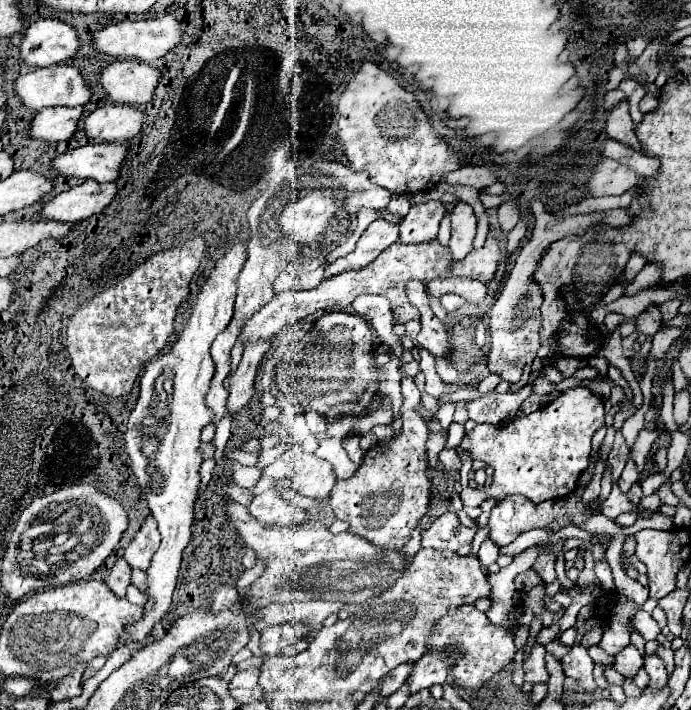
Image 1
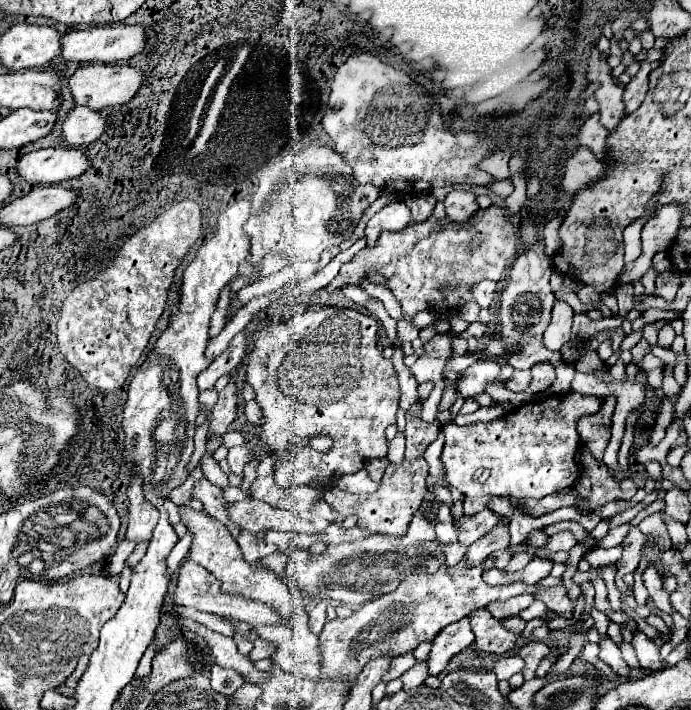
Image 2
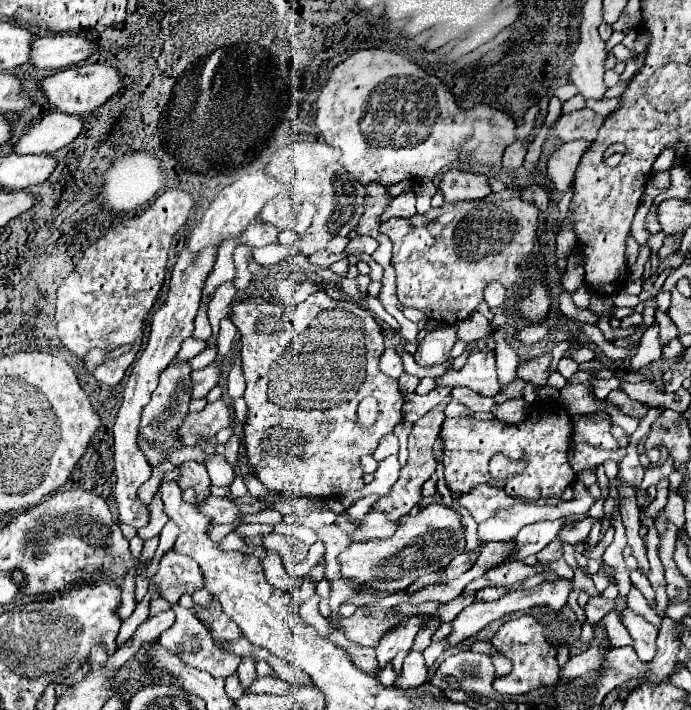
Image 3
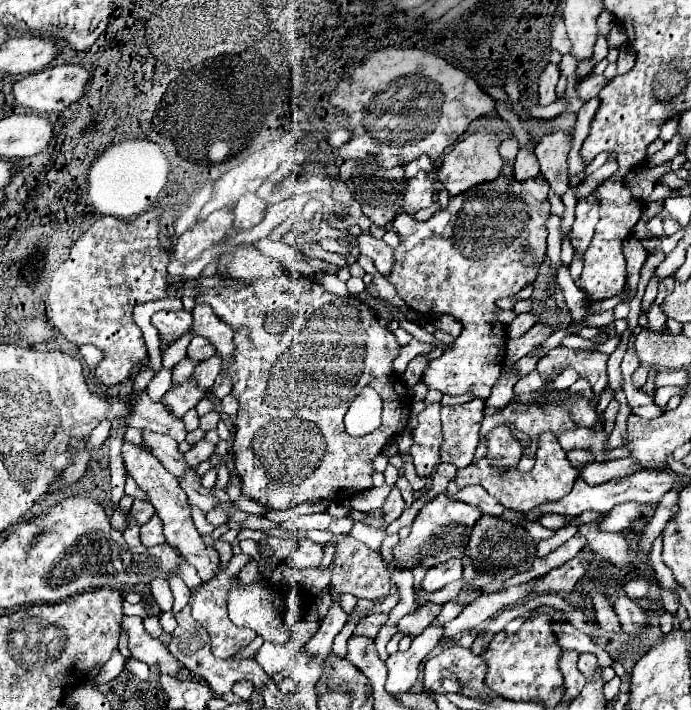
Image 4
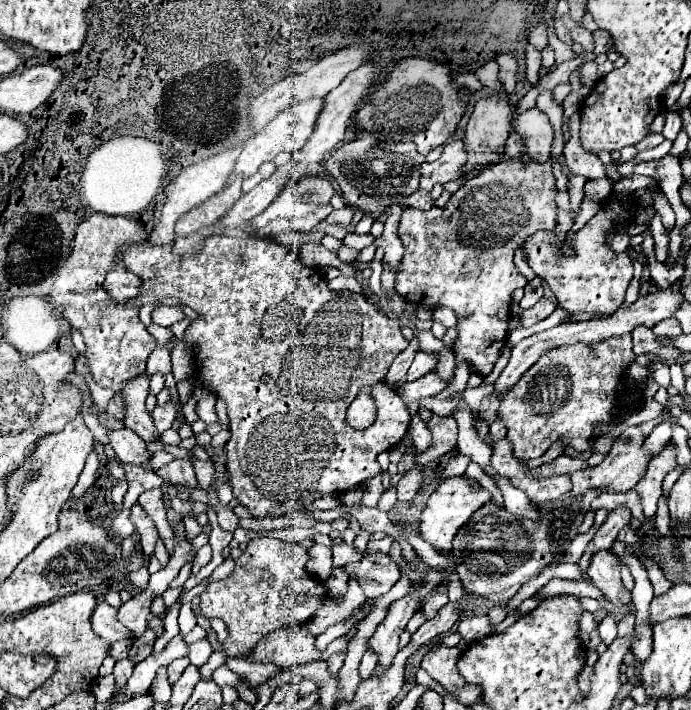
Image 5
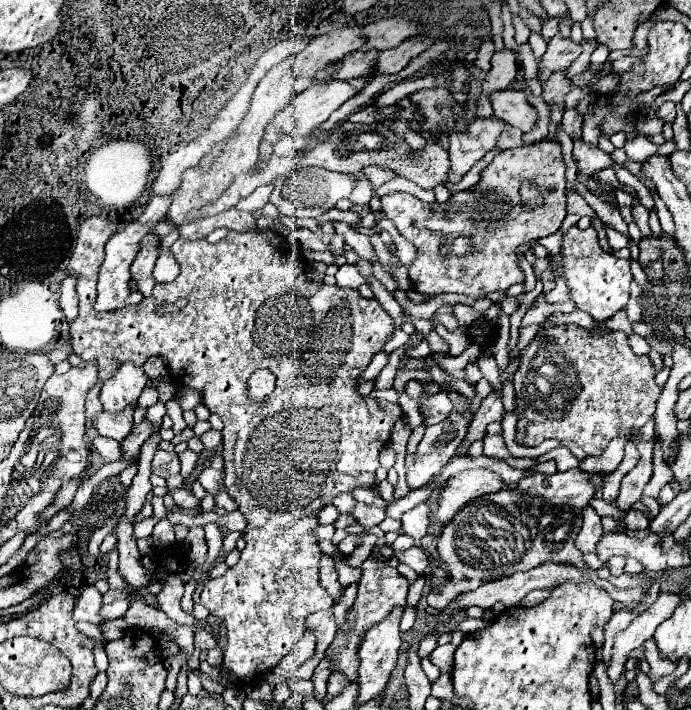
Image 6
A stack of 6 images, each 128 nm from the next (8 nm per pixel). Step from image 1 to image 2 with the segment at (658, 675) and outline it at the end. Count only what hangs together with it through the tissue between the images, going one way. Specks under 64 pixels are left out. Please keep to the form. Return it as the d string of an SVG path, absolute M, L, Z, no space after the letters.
M636 632L632 646L636 650L636 658L640 660L642 668L648 668L650 672L658 672L664 668L664 664L660 660L660 648L648 636L644 636L642 632Z

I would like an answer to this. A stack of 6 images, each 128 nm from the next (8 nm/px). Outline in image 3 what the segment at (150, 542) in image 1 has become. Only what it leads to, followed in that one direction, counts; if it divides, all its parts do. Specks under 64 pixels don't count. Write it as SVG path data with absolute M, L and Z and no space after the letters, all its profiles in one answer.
M184 248L180 252L180 258L178 258L174 270L172 270L172 276L170 276L168 298L166 298L164 306L160 310L156 310L154 316L152 316L148 346L142 352L142 356L136 360L130 376L128 376L122 406L120 406L118 418L114 422L114 468L116 468L116 474L118 474L118 482L114 486L114 498L118 502L118 518L120 518L120 522L126 522L126 524L134 526L136 530L144 528L150 520L148 506L138 500L138 488L152 474L152 468L146 462L146 456L140 452L140 448L136 444L136 434L138 434L142 408L150 402L150 394L156 388L160 370L164 370L172 362L172 358L180 350L180 344L188 336L192 336L192 332L194 332L194 316L198 312L198 306L200 306L204 282L206 282L208 274L212 272L214 262L216 262L216 248L206 248L196 258L192 256L192 252L188 252L188 248Z

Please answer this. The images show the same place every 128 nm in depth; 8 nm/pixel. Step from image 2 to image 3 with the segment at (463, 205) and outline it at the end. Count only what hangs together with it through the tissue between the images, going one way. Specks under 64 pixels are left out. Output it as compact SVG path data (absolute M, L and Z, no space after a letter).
M458 170L444 174L440 182L440 190L446 202L462 202L462 200L472 202L472 200L482 200L490 194L486 176L458 172Z

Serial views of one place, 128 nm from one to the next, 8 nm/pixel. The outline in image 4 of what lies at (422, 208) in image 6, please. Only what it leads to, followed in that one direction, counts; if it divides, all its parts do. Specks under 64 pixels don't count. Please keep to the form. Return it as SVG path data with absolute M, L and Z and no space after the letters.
M540 176L534 180L508 180L496 178L494 182L478 184L468 192L450 198L450 204L444 210L438 210L428 222L418 222L408 214L396 214L392 222L392 230L400 236L400 246L394 248L394 266L388 276L398 296L418 314L426 318L438 318L442 314L450 314L460 320L466 330L461 332L451 349L444 352L442 358L432 360L422 374L422 380L428 388L436 388L444 394L464 394L472 392L476 398L486 400L490 396L490 388L498 380L506 354L506 330L494 318L494 310L498 308L496 298L514 296L528 284L532 284L538 276L536 268L530 268L522 262L520 254L524 248L542 254L546 250L546 218L550 214L548 202L548 182Z

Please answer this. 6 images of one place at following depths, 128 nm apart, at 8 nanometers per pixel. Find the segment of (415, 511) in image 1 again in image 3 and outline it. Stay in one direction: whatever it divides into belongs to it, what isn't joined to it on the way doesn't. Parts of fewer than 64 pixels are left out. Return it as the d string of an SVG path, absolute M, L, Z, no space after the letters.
M436 406L414 424L414 428L408 436L408 464L400 470L400 478L392 486L392 490L386 496L378 498L376 504L372 504L372 510L380 510L386 514L388 520L396 522L402 516L406 516L414 506L418 506L418 502L422 500L422 484L436 472L436 460L432 456L432 446L440 434L442 422L444 422L444 410L442 410L442 406Z

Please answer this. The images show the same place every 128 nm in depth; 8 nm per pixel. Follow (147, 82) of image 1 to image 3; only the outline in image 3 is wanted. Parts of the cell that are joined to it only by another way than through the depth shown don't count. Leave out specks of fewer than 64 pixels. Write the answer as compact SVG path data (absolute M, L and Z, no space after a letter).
M84 64L84 66L70 66L54 76L42 80L44 94L50 106L56 106L60 112L68 114L86 114L100 106L104 106L114 94L122 90L122 76L116 68L106 64Z

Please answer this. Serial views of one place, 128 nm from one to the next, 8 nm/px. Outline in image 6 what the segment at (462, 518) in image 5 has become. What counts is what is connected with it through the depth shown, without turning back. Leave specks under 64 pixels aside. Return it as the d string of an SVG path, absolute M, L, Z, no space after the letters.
M486 468L450 476L440 492L434 518L446 526L452 522L452 516L468 502L484 494L494 494L498 490L502 490L502 478L496 472L490 472Z

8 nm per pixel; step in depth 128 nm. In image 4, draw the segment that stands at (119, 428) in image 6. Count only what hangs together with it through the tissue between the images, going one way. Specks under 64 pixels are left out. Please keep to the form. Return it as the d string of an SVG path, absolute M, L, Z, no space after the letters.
M126 442L124 448L122 448L122 456L124 456L124 464L126 464L126 470L128 474L136 480L136 484L148 494L152 506L156 508L156 514L162 518L164 522L164 536L166 536L166 542L174 548L180 550L180 554L198 570L198 576L208 582L212 580L214 576L218 576L222 570L220 570L220 556L218 552L204 544L202 536L198 534L194 522L192 522L192 508L184 496L184 490L180 488L178 480L156 460L156 456L152 456L150 452Z

